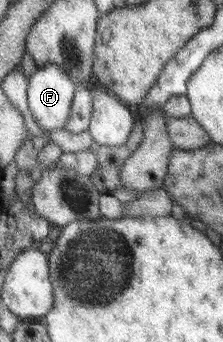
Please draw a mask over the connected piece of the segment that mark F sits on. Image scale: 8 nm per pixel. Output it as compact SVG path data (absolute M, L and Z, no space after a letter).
M56 64L37 68L28 78L27 100L30 113L40 129L47 132L65 129L68 120L71 120L75 91L79 87Z

